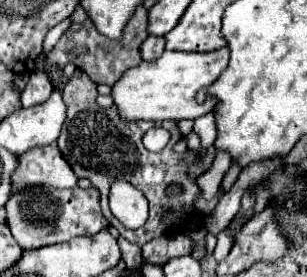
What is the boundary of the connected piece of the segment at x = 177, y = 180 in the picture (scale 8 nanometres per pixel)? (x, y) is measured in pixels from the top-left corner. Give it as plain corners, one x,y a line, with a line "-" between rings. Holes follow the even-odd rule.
76,71
74,77
66,83
62,97
64,97
68,115
62,125
62,133
58,137
58,147
64,155
64,159
68,161
68,165
72,167
72,171
76,173
76,177
90,179
92,185
100,191
100,205
102,205
102,213
104,213
106,221
112,223
112,227
116,227
124,239
142,247
146,243
146,239
160,237
164,231
170,231
172,227
182,223
190,213
194,213
192,203
194,203
194,197
200,195
200,189
196,187
196,181
186,175
188,165
180,163
182,155
172,151
174,143
182,137
182,133
176,127
176,121
124,123
118,117
116,107
110,107
110,109
98,107
96,95
98,95
98,91
96,91
94,81
82,71
-
150,127
164,127
170,133
170,141
160,153
150,153
142,145
142,137
-
114,181
128,181
130,185
140,189
150,203
150,217
148,217
146,225
142,225
136,231
130,231
124,225
120,225
118,221
114,221
114,215
110,213
108,189
-
174,185
180,187
180,193
176,197
170,197
166,191

